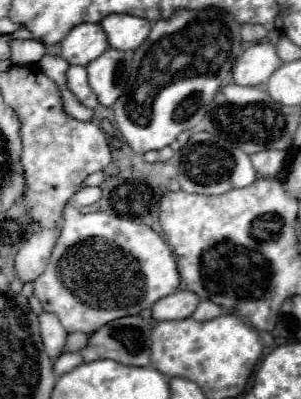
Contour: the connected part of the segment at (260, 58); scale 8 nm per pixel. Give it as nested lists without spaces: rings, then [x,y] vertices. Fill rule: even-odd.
[[[271,42],[251,44],[233,66],[233,80],[241,86],[257,86],[269,80],[269,76],[281,66],[277,48]]]

